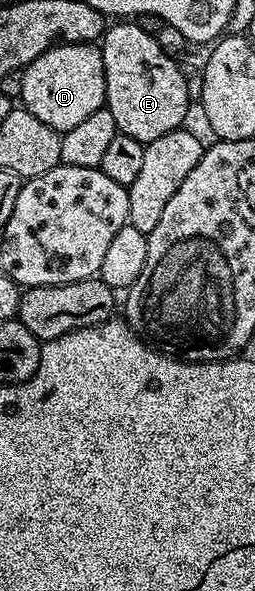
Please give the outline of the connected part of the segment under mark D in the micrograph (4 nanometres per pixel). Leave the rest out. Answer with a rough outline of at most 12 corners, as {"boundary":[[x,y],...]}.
{"boundary":[[55,46],[22,71],[19,101],[75,128],[105,109],[104,52]]}

